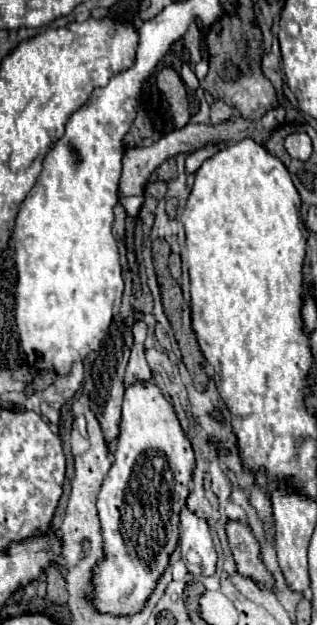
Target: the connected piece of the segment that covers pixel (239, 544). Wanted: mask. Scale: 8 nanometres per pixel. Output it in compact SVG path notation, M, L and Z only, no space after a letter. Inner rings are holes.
M230 519L226 523L226 535L228 535L230 551L236 561L236 569L242 575L254 577L272 589L274 581L270 579L270 571L264 567L264 563L260 559L260 545L254 539L254 535L250 533L250 529L246 525L242 525L240 521Z

